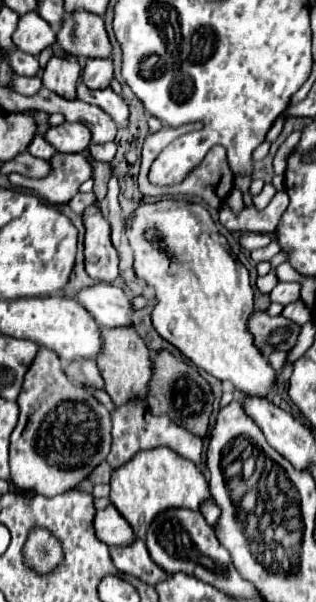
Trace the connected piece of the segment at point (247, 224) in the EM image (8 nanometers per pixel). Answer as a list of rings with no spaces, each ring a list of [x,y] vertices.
[[[276,192],[272,202],[266,206],[264,212],[258,212],[254,206],[244,206],[238,214],[230,210],[230,206],[224,202],[220,204],[220,218],[222,226],[228,230],[238,230],[238,232],[268,232],[272,234],[280,222],[280,216],[288,208],[288,194],[286,192]]]

